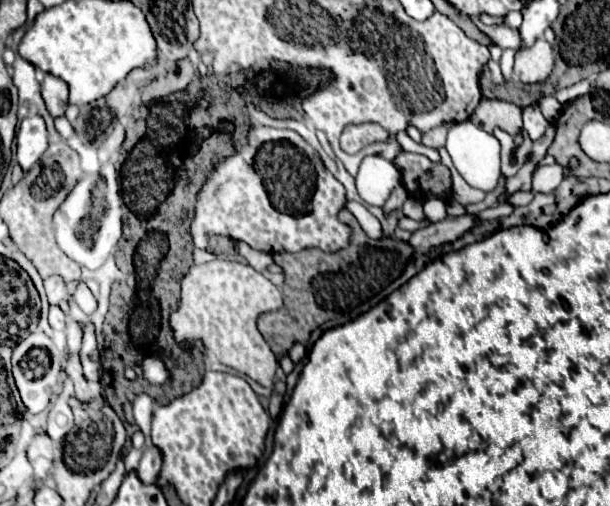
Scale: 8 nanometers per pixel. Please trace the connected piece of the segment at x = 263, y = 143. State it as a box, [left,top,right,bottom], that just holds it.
[191,128,351,254]

